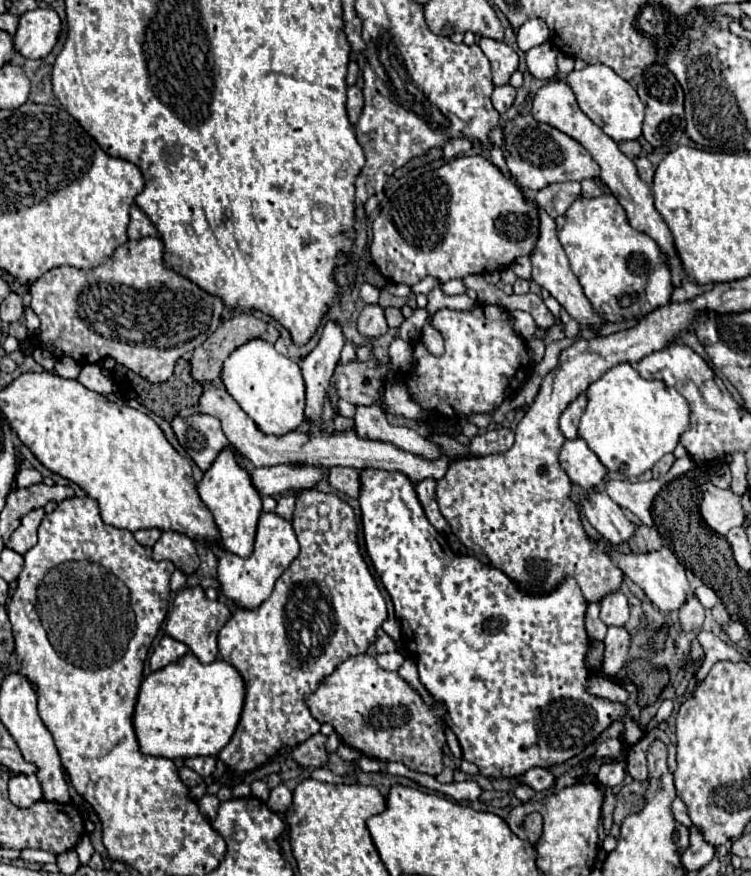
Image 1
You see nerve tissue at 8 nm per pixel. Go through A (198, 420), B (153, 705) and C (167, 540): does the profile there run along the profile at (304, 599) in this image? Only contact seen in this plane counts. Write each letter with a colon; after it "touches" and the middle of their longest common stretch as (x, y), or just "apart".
A: apart
B: touches (243, 701)
C: apart

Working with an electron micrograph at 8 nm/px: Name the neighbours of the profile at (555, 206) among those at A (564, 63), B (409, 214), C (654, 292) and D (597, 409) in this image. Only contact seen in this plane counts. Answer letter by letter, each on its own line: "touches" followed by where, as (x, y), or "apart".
A: apart
B: touches (534, 203)
C: touches (571, 204)
D: apart

